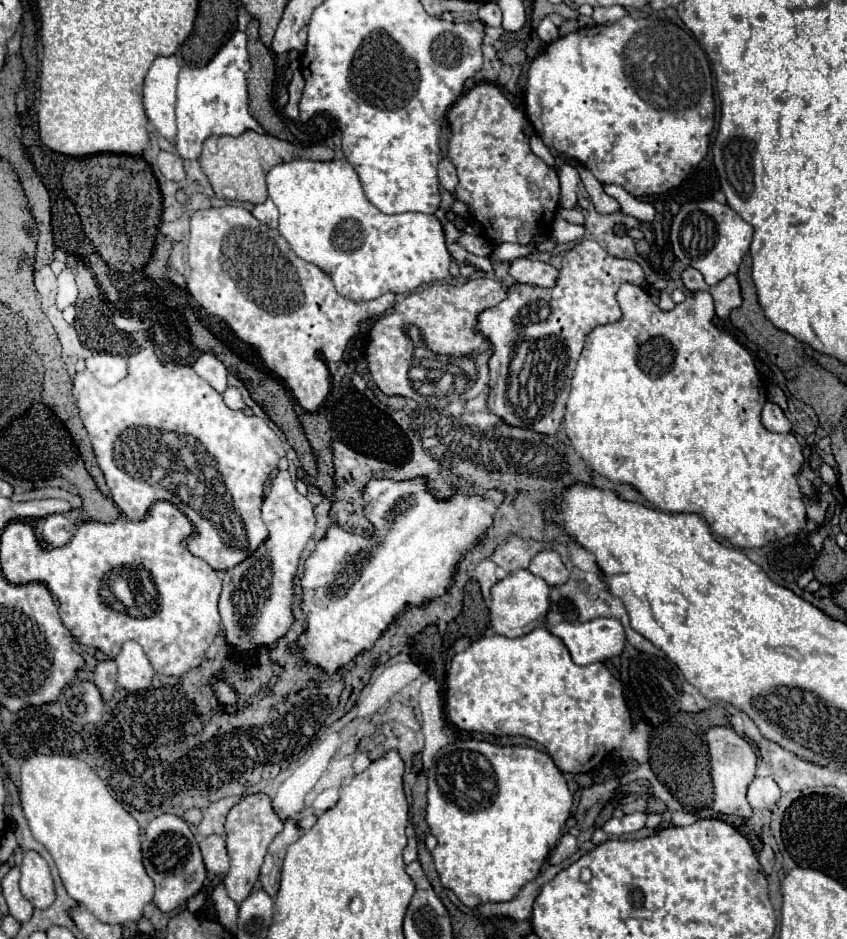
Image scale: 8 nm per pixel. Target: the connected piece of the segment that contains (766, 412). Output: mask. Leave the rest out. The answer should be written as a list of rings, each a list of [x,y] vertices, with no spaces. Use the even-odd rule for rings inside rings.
[[[765,402],[763,412],[761,412],[761,424],[769,430],[769,432],[789,432],[791,424],[787,420],[787,416],[783,414],[783,410],[773,404],[773,402]]]

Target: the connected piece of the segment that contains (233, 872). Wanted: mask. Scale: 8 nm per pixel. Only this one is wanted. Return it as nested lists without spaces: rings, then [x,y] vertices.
[[[261,792],[245,794],[241,798],[241,802],[229,810],[227,822],[225,822],[225,832],[227,832],[227,852],[231,858],[231,868],[229,868],[223,884],[227,886],[227,892],[235,902],[243,902],[249,896],[249,892],[253,890],[253,884],[259,876],[259,868],[263,864],[267,846],[281,830],[283,830],[283,822],[275,814],[275,810],[271,806],[271,798],[267,794],[261,794]]]

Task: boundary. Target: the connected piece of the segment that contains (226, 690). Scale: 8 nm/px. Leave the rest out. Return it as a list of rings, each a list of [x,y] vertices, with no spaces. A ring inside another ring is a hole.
[[[215,680],[215,692],[219,692],[219,700],[223,700],[223,704],[231,704],[231,700],[235,700],[235,690],[227,684],[219,684],[219,680]]]

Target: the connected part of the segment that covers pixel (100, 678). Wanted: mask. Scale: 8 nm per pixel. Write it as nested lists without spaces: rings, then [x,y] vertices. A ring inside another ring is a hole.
[[[103,660],[95,668],[95,686],[101,690],[101,696],[105,702],[113,698],[115,686],[117,686],[117,664],[113,660]]]

